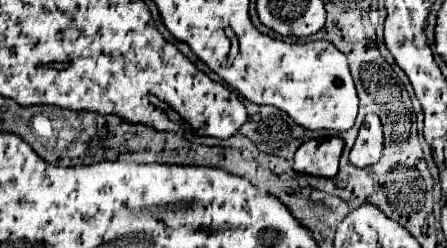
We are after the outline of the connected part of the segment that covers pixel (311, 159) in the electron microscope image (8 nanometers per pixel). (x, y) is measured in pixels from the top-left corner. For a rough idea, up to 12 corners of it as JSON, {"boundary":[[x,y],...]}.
{"boundary":[[340,137],[306,141],[294,171],[334,177],[344,149]]}

